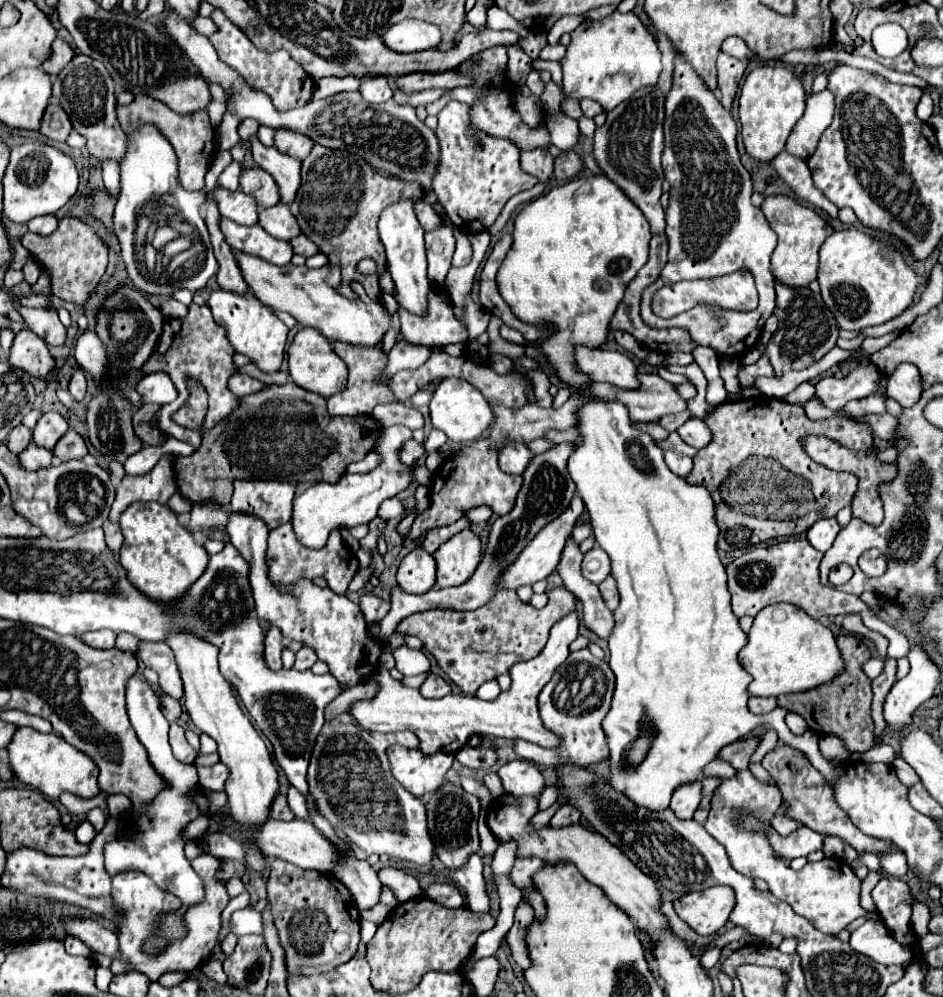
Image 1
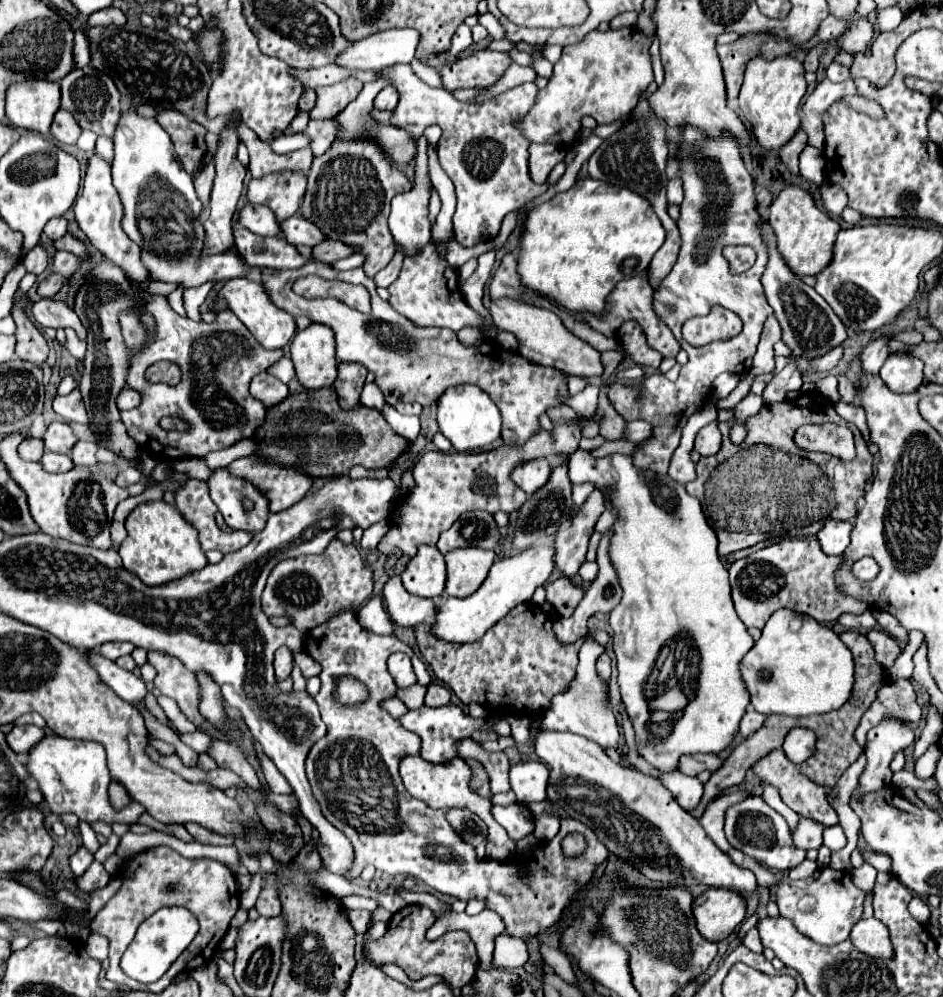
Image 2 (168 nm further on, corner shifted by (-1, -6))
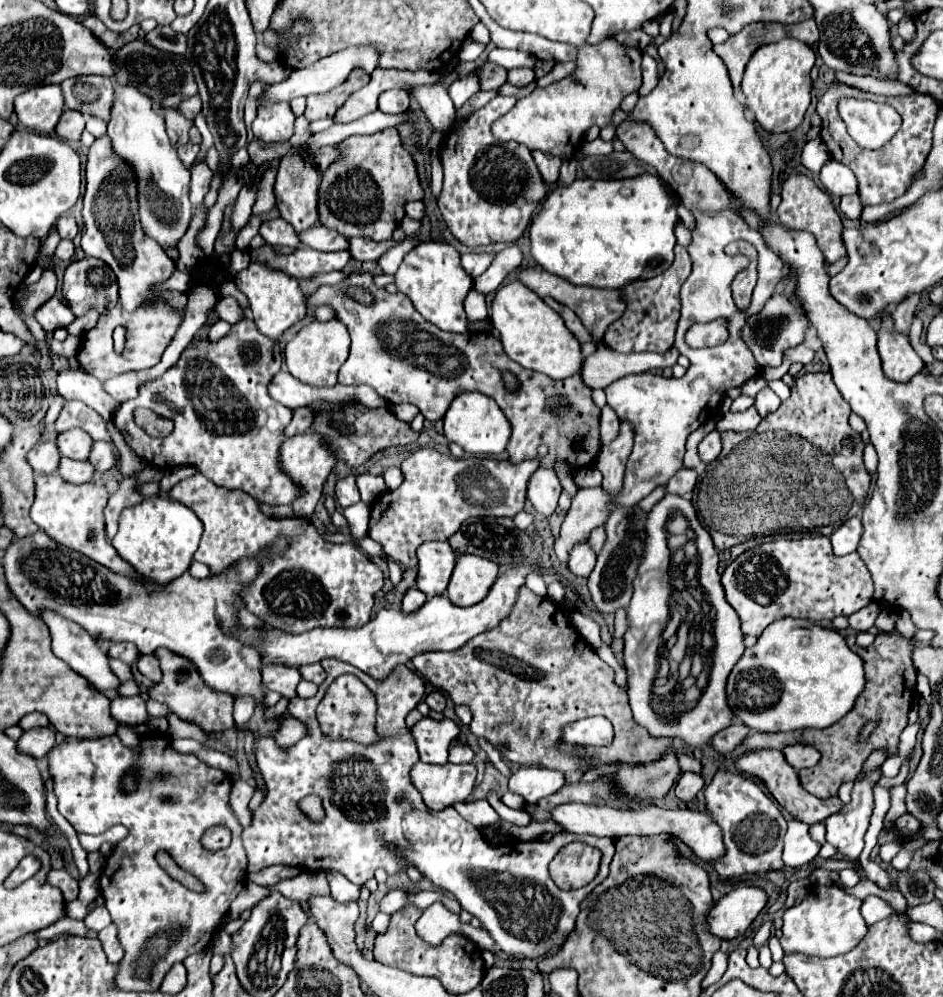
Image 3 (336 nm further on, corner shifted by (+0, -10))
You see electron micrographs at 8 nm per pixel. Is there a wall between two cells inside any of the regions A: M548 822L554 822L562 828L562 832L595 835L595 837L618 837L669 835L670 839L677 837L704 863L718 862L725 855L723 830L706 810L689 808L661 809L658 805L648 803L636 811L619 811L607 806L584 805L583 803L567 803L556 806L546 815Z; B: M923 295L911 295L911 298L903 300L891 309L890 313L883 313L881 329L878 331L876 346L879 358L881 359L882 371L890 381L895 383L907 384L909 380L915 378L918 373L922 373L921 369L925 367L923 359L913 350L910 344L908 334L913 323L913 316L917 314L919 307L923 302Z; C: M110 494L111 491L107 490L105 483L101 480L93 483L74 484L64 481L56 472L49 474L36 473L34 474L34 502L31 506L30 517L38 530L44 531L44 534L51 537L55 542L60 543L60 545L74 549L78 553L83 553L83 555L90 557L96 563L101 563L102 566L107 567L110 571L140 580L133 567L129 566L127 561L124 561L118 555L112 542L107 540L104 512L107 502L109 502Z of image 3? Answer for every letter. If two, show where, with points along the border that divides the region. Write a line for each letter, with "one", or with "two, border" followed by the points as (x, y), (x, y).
A: one
B: two, border (889, 313), (891, 328), (896, 333), (907, 336)
C: one

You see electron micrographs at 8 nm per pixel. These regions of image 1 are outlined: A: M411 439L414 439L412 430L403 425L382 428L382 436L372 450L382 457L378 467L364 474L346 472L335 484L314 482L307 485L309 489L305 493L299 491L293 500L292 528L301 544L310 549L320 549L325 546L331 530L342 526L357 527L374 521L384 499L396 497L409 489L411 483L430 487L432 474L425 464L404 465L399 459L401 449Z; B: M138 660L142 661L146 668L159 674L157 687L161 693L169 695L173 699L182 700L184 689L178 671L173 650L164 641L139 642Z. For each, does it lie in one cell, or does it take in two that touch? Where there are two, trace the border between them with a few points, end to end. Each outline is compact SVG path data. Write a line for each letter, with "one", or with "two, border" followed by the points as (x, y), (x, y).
A: one
B: one

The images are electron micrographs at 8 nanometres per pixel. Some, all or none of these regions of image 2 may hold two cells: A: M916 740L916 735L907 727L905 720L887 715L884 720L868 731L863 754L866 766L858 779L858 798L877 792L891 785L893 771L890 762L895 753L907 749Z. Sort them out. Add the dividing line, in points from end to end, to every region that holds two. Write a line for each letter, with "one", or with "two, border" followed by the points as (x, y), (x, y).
A: one

